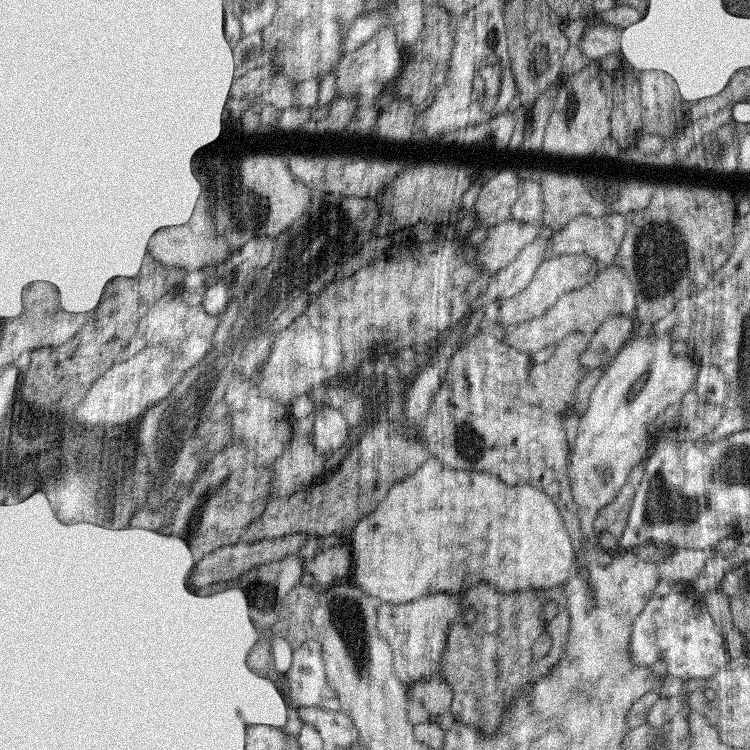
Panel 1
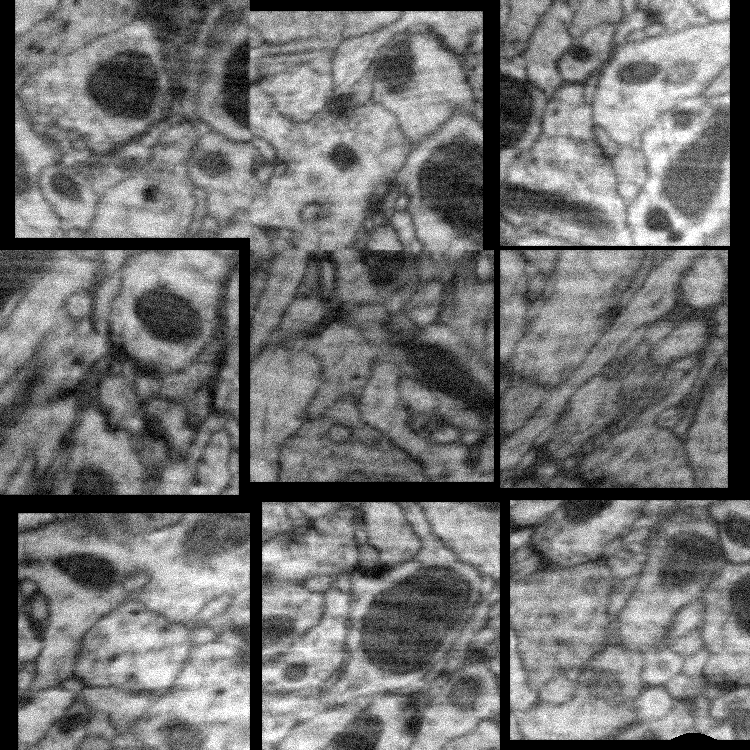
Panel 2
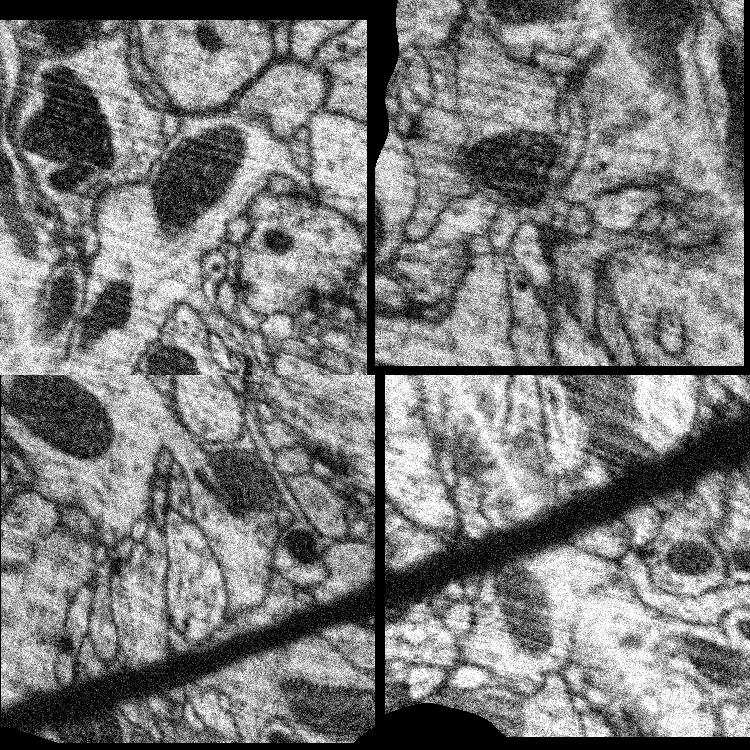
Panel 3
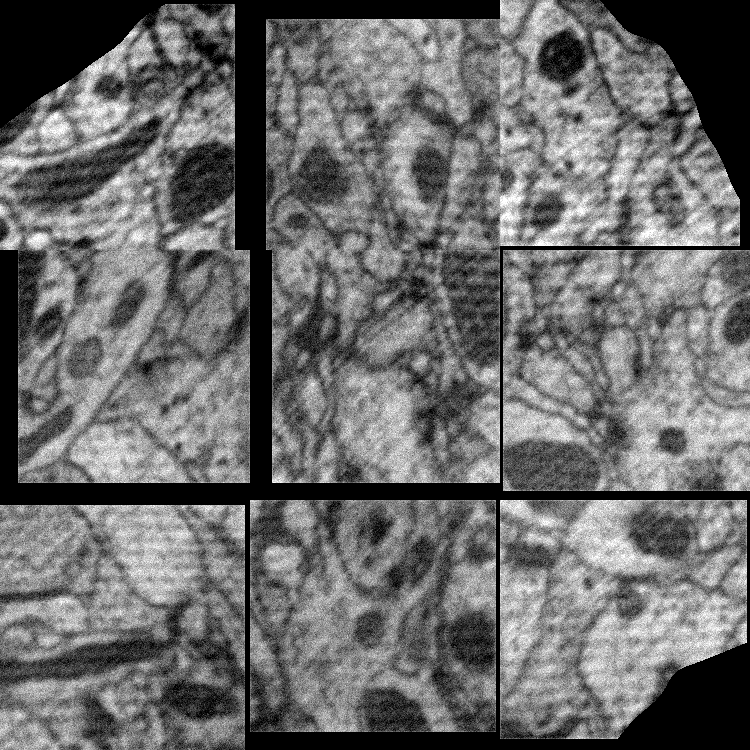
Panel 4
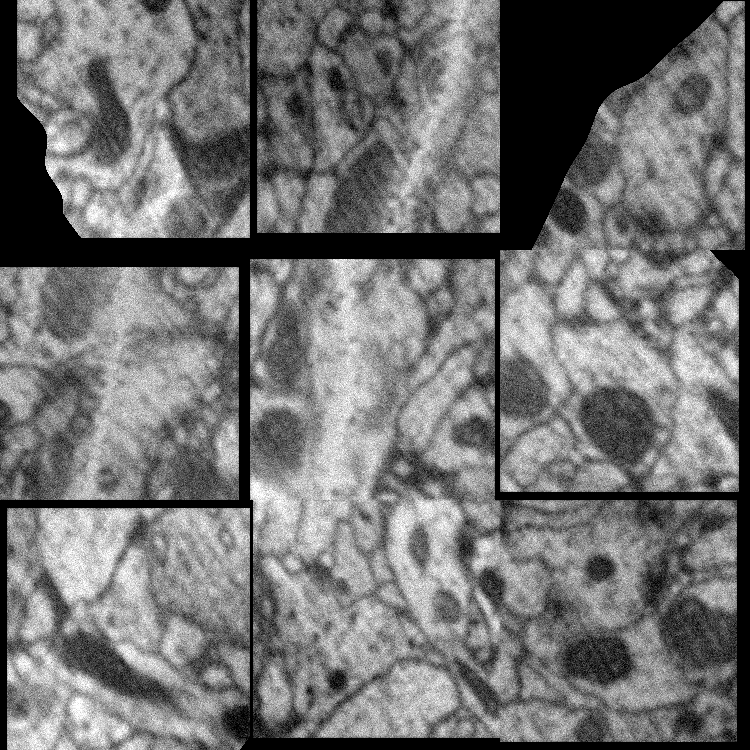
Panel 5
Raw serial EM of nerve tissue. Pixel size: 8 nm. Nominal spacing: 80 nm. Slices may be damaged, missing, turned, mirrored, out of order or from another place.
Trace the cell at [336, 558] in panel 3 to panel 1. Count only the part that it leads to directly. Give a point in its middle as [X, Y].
[611, 291]

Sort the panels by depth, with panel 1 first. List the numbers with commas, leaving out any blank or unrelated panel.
1, 5, 4, 2, 3

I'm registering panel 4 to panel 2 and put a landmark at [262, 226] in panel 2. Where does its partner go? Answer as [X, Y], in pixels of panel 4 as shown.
[666, 323]

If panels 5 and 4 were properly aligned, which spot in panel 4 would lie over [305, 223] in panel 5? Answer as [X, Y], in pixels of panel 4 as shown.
[520, 309]

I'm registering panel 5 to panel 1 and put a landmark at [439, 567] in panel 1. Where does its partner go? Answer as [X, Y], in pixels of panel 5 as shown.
[112, 527]

